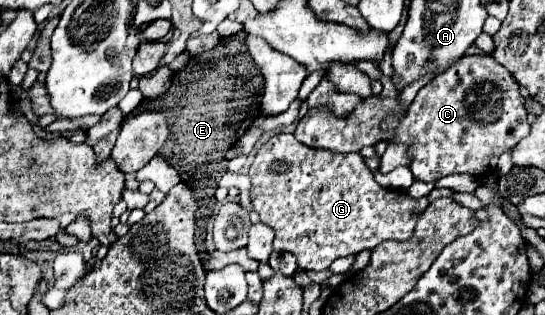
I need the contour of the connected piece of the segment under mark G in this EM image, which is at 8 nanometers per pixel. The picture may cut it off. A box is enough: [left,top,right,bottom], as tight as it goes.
[248,133,430,271]

